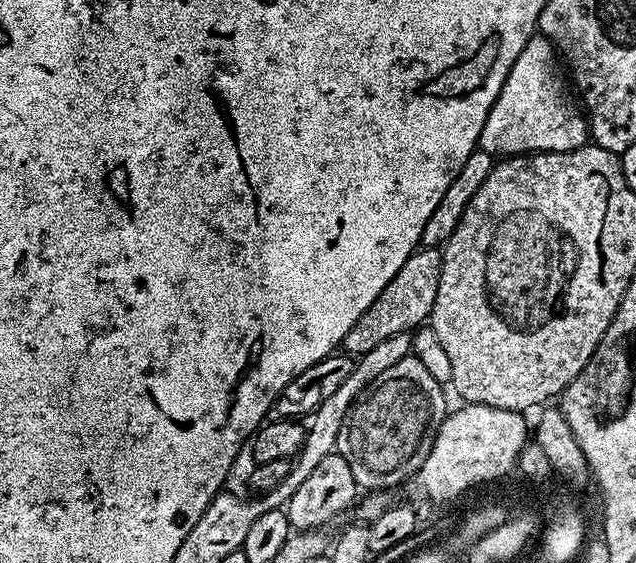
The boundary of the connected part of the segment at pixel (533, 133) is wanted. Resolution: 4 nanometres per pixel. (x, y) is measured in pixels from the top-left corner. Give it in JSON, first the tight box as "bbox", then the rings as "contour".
{"bbox":[478,32,588,156],"contour":[[[538,32],[532,34],[525,44],[525,48],[521,48],[517,60],[513,60],[513,68],[509,68],[509,76],[485,120],[485,128],[481,128],[478,149],[492,156],[518,156],[536,152],[545,154],[569,152],[588,145],[588,119],[585,117],[584,111],[577,105],[573,94],[573,99],[571,99],[570,93],[572,94],[572,91],[569,89],[568,79],[561,69],[561,62],[557,57],[555,47],[542,34]]]}

